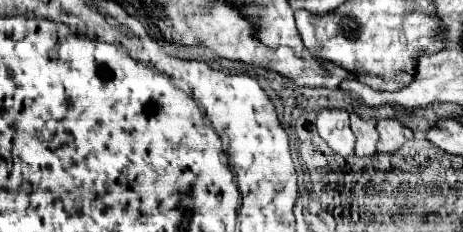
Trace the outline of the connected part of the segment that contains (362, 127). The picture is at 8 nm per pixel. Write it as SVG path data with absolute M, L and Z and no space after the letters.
M351 114L351 130L355 134L355 154L357 156L371 156L375 154L375 142L379 138L375 130L375 120L363 120L357 114Z

